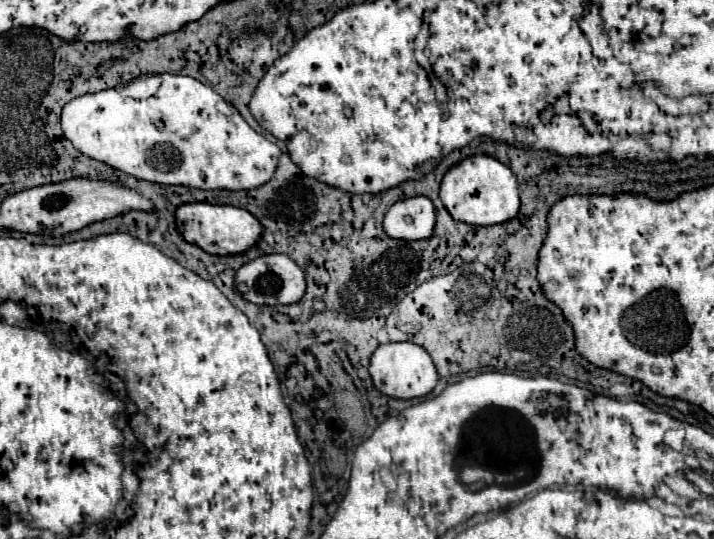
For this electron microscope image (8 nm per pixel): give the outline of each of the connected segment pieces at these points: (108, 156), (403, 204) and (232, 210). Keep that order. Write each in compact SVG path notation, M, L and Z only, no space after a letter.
M144 75L126 85L82 95L64 105L62 131L84 155L120 169L136 179L160 185L184 185L194 189L254 189L270 181L278 165L280 147L256 133L234 109L232 115L218 111L222 97L212 87L184 75Z
M410 197L394 203L384 217L384 231L392 239L428 239L436 223L434 205L428 197Z
M186 203L176 209L176 227L182 237L210 255L236 255L252 247L262 233L262 225L246 211L232 205L210 203Z

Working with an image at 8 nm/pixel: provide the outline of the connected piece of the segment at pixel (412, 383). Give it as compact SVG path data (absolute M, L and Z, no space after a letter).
M386 343L380 345L372 357L370 357L370 377L374 381L374 387L378 391L382 391L388 397L396 397L396 399L412 399L412 397L424 397L428 395L436 381L438 381L438 373L436 367L430 359L430 355L416 343Z

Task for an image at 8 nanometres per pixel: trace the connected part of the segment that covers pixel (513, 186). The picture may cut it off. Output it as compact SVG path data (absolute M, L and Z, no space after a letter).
M472 155L450 167L440 185L440 199L448 213L462 223L470 225L496 225L516 217L520 199L518 199L518 181L514 173L500 161L488 155Z

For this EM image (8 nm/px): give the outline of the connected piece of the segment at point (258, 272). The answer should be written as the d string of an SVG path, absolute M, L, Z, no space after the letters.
M262 255L242 265L234 277L234 289L254 305L288 305L298 303L306 291L304 273L286 255Z

